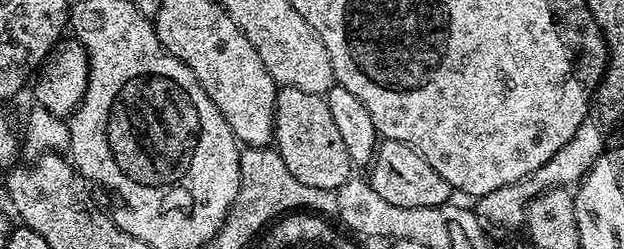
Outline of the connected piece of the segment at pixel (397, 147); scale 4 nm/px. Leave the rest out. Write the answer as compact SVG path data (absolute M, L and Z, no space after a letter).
M381 139L377 151L373 154L373 162L367 171L367 181L391 205L403 205L403 209L423 209L438 207L450 202L454 194L452 183L443 181L431 165L413 147L394 139Z

